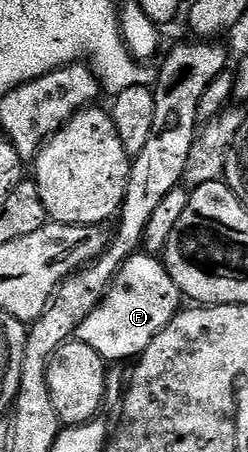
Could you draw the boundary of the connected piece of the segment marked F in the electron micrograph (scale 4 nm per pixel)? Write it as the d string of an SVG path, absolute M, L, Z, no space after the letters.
M138 252L121 266L97 307L77 326L76 341L95 348L106 363L136 360L151 344L151 340L167 328L167 324L182 309L183 295L167 272L160 257Z

